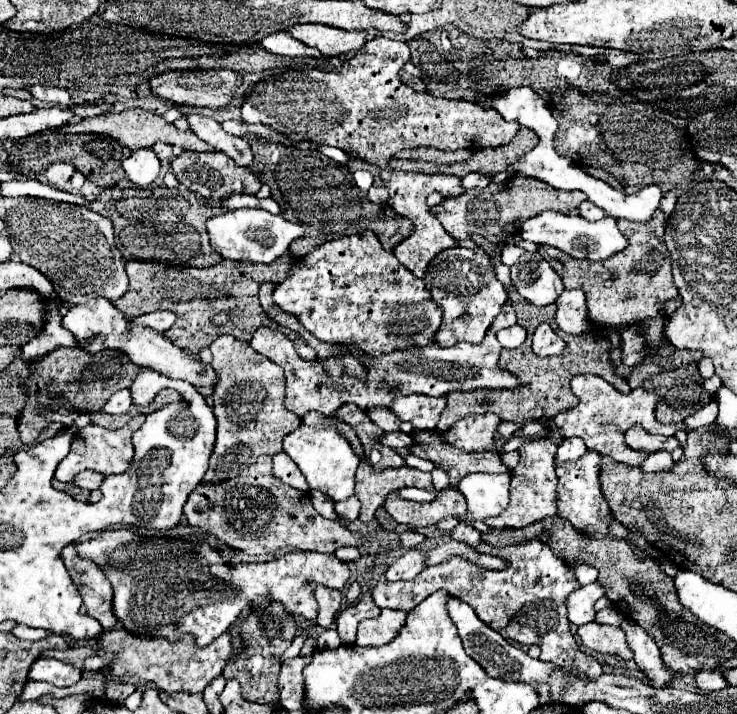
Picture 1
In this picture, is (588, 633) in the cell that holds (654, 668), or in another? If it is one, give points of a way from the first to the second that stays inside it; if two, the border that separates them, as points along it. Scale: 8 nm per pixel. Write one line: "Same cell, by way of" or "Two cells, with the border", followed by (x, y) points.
Two cells, with the border (621, 626), (621, 628), (624, 630), (624, 633), (626, 634), (628, 647), (630, 647), (634, 654), (632, 662)

